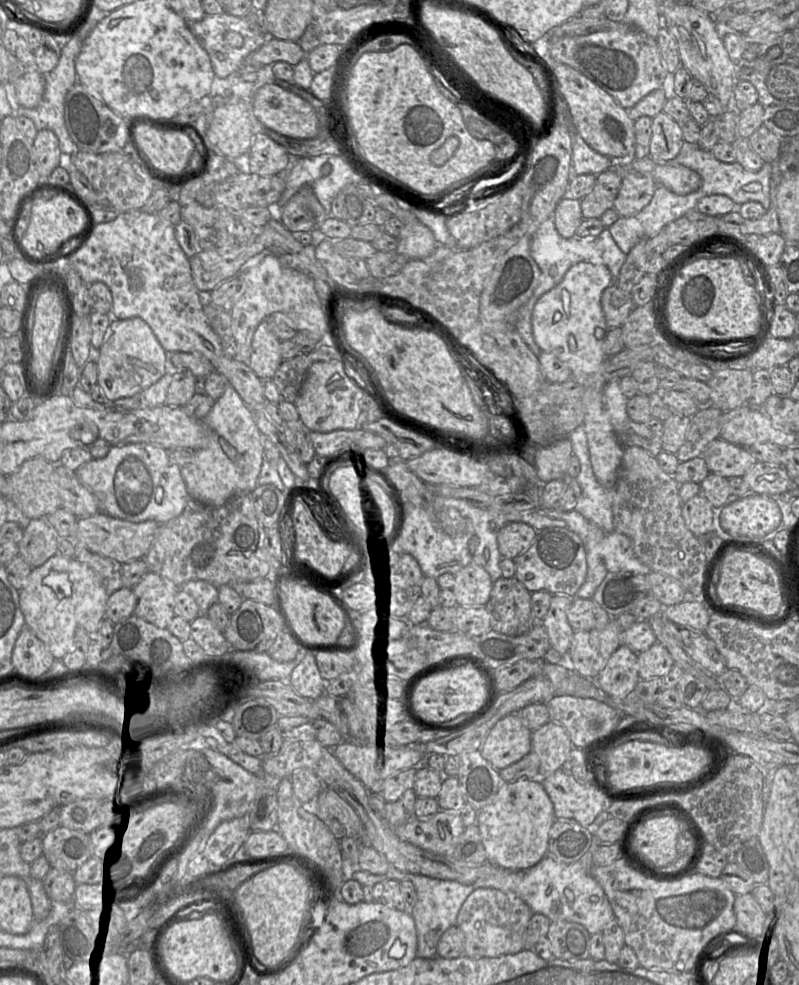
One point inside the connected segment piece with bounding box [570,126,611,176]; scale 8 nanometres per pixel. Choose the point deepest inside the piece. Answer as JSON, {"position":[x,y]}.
{"position":[585,160]}

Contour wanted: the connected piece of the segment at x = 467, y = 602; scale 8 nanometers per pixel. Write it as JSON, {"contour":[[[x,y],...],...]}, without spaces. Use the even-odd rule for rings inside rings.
{"contour":[[[468,564],[454,574],[454,593],[457,605],[482,607],[488,602],[493,583],[489,574],[479,565]]]}

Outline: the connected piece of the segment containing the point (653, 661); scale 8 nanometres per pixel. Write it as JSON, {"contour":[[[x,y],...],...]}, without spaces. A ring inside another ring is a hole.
{"contour":[[[659,642],[638,653],[638,676],[640,680],[663,677],[675,662],[669,651]]]}

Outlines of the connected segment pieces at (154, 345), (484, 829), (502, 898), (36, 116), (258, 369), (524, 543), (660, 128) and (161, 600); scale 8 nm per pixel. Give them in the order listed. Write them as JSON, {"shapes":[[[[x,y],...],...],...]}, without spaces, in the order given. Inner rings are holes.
{"shapes":[[[[141,318],[126,320],[113,319],[101,347],[93,349],[93,359],[97,365],[97,384],[110,401],[131,397],[160,380],[166,374],[167,352],[163,349],[150,326]]],[[[518,779],[503,784],[493,802],[477,812],[475,825],[481,835],[487,862],[504,870],[520,871],[534,867],[547,855],[549,831],[555,820],[553,804],[542,785],[542,780]]],[[[492,888],[475,889],[462,904],[455,925],[464,934],[464,955],[472,958],[497,957],[523,950],[532,914],[514,893]]],[[[88,23],[80,30],[77,35],[67,37],[67,43],[61,50],[58,64],[55,68],[45,76],[45,89],[42,96],[42,100],[35,108],[19,109],[18,115],[22,115],[31,119],[36,125],[38,130],[48,129],[51,130],[57,137],[59,142],[59,149],[62,153],[69,155],[76,154],[79,150],[74,142],[71,140],[68,131],[65,126],[63,103],[67,91],[77,83],[77,75],[75,71],[75,59],[80,52],[83,41],[87,34],[90,32],[91,27]]],[[[266,321],[258,325],[252,338],[251,354],[247,365],[263,381],[271,380],[283,361],[280,343]]],[[[526,523],[506,524],[497,533],[498,549],[501,556],[514,560],[529,549],[535,535],[536,530]]],[[[661,112],[653,117],[648,156],[655,162],[670,162],[679,153],[683,143],[679,123]]],[[[148,571],[132,588],[136,597],[134,614],[159,628],[167,628],[175,616],[174,599],[179,588],[169,579]]]]}

